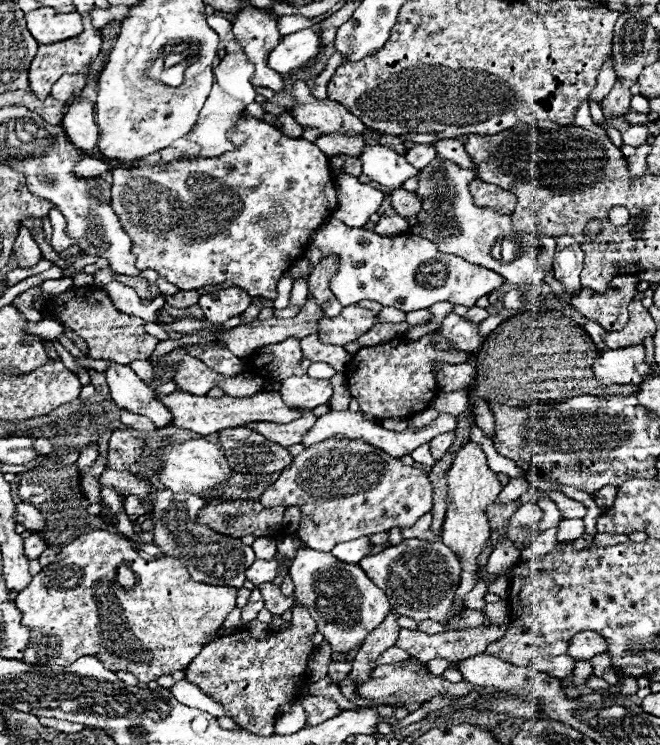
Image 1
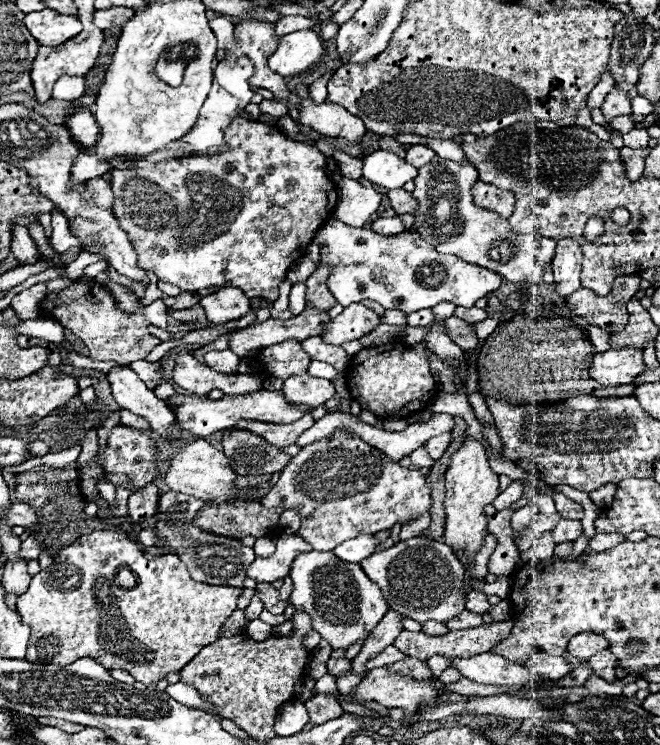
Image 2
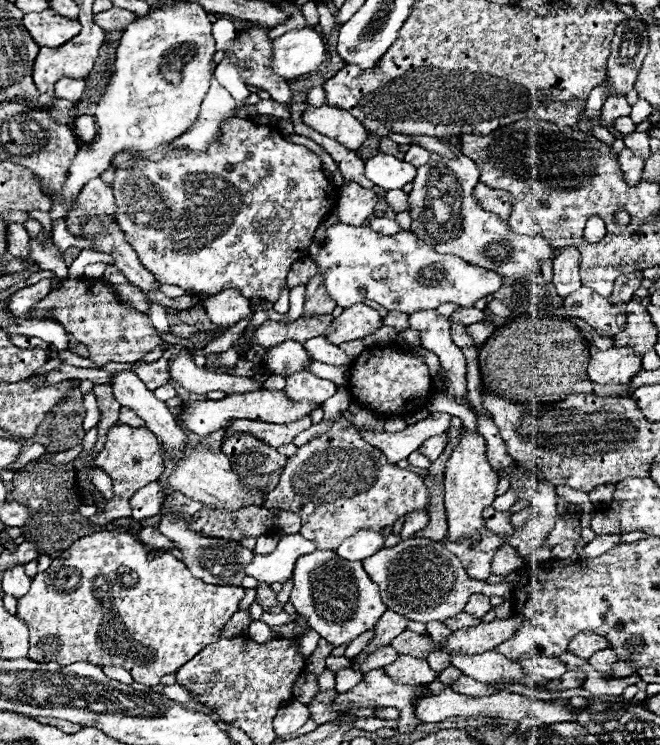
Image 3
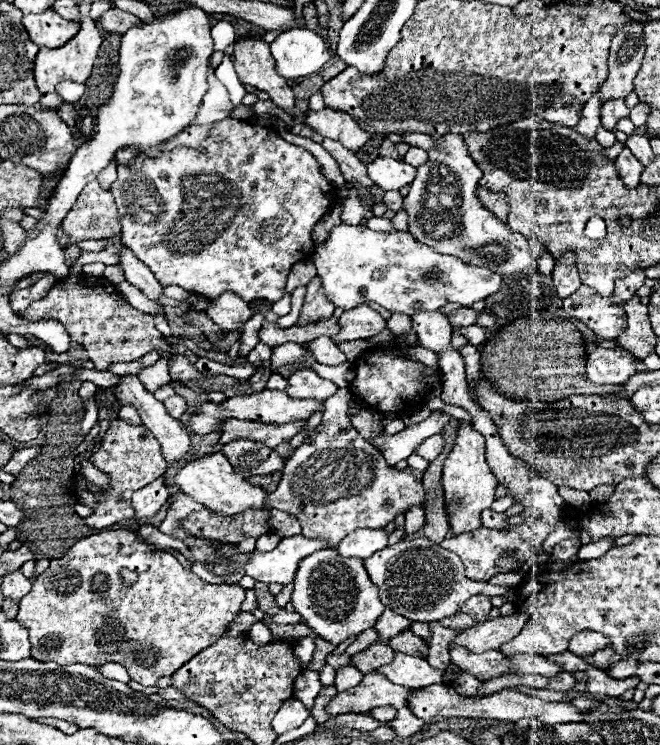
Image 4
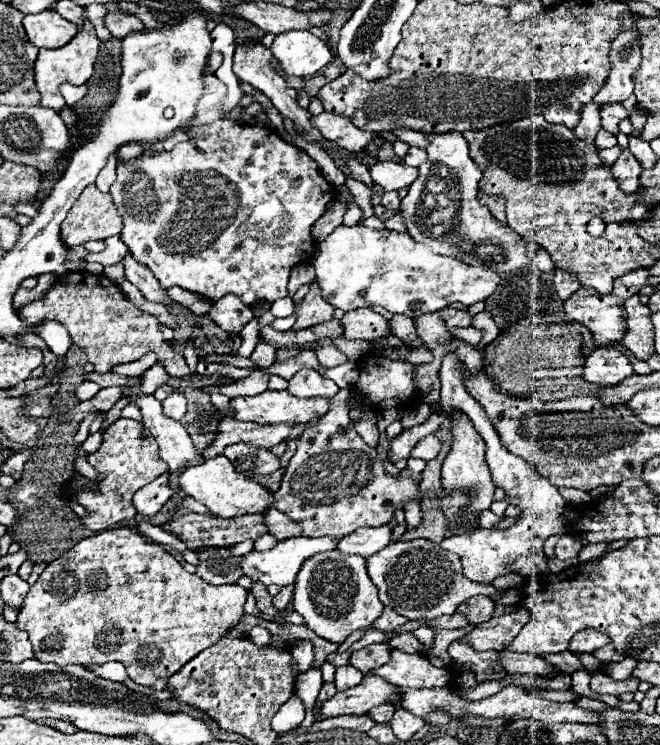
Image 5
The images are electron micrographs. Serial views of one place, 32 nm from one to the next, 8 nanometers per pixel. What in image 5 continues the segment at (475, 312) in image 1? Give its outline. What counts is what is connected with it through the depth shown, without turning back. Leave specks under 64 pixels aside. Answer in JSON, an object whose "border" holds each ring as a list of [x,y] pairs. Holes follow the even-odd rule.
{"border":[[[444,308],[444,310],[438,310],[438,316],[442,316],[442,322],[448,328],[468,328],[472,324],[472,316],[468,316],[468,312],[462,312],[462,310]]]}

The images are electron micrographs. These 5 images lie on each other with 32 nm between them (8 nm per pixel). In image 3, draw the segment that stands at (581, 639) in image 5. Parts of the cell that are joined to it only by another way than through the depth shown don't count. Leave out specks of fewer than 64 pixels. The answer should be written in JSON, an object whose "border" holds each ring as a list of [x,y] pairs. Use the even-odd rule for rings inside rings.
{"border":[[[580,632],[576,634],[570,644],[568,644],[568,652],[580,656],[580,658],[590,658],[594,652],[602,650],[602,648],[608,648],[608,640],[604,636],[598,636],[594,632]]]}

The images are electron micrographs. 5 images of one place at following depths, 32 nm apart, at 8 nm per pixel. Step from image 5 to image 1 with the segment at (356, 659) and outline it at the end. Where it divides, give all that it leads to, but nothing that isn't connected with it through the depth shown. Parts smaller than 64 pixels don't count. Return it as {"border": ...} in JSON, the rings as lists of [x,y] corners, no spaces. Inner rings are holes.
{"border":[[[390,646],[388,650],[384,650],[378,658],[376,658],[376,662],[372,664],[372,666],[380,666],[380,664],[394,664],[394,662],[398,662],[398,660],[406,660],[406,658],[410,658],[406,652],[402,652],[400,648],[396,648],[396,646]]]}

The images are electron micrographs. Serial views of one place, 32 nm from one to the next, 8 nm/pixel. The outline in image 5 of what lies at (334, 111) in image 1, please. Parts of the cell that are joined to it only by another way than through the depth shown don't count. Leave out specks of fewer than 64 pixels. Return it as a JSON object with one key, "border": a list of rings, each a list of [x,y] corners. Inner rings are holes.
{"border":[[[322,112],[320,116],[312,116],[312,124],[322,132],[322,136],[326,140],[340,144],[348,152],[360,152],[372,140],[378,138],[374,132],[360,130],[348,118],[336,116],[336,114],[330,114],[330,112]]]}

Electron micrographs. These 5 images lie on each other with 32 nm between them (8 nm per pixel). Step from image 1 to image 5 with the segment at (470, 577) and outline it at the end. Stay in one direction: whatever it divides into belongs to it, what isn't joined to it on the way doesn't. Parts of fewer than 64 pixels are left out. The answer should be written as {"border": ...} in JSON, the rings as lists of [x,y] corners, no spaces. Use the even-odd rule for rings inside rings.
{"border":[[[448,414],[450,420],[450,430],[452,430],[452,450],[448,452],[444,464],[442,464],[442,486],[450,492],[450,490],[468,490],[472,494],[472,504],[470,510],[472,512],[480,512],[490,508],[492,504],[492,496],[494,496],[494,482],[490,476],[490,470],[486,466],[484,460],[484,440],[480,438],[480,434],[474,430],[470,418],[466,416],[454,416]]]}

